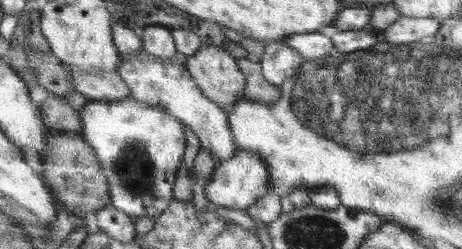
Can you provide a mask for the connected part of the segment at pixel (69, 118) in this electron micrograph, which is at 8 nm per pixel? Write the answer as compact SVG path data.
M49 93L41 106L44 119L52 128L59 132L73 131L82 135L82 130L84 130L82 113L70 106L68 101Z

